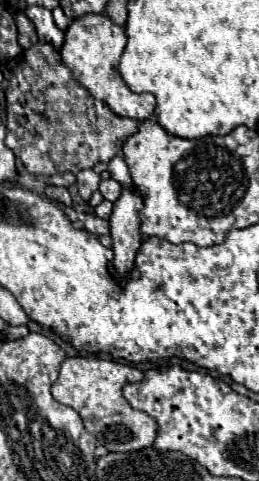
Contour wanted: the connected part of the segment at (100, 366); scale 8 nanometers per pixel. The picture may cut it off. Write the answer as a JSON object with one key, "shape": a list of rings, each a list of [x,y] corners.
{"shape":[[[74,356],[64,360],[60,376],[52,384],[52,396],[60,404],[74,408],[80,414],[86,430],[92,432],[104,448],[110,452],[132,452],[150,448],[158,432],[156,420],[142,410],[134,410],[122,396],[122,388],[126,384],[140,380],[144,380],[144,372],[134,366],[114,360],[98,360],[96,356]]]}

